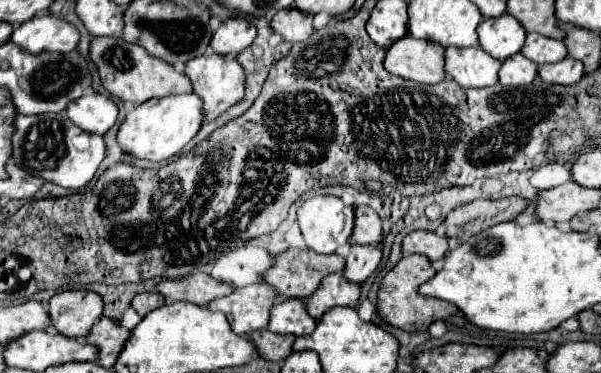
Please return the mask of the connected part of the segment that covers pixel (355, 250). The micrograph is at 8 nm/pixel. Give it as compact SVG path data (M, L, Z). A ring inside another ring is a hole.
M352 246L346 258L344 276L350 282L364 282L380 264L382 250L378 246Z

